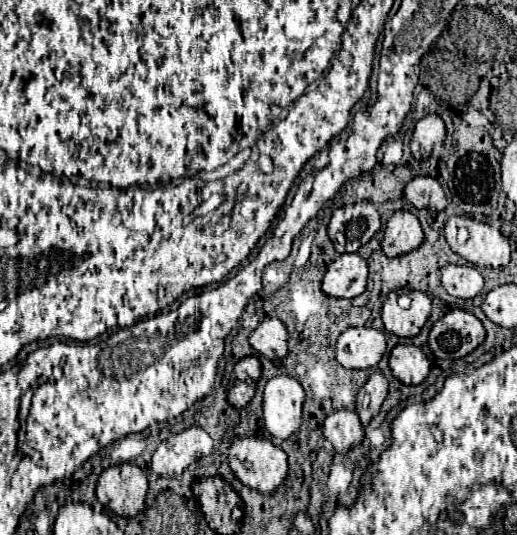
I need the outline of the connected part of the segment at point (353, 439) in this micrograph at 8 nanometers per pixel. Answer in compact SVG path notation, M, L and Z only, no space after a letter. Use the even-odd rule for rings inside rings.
M339 410L327 416L323 422L323 434L339 454L347 454L355 446L359 446L365 436L359 416L351 410Z

